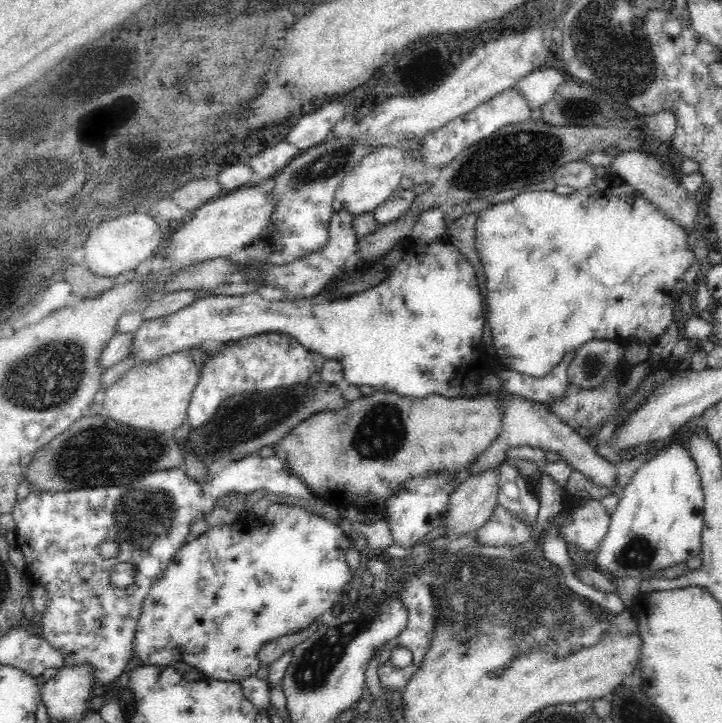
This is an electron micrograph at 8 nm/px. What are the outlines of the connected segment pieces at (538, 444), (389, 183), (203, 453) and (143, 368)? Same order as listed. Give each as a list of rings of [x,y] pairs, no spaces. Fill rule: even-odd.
[[[501,392],[492,396],[504,396],[501,402],[505,402],[502,433],[482,454],[478,455],[470,465],[470,477],[475,477],[487,470],[494,469],[504,461],[504,450],[510,446],[531,446],[542,449],[550,454],[550,457],[559,457],[571,464],[586,476],[596,486],[602,488],[616,487],[616,465],[600,457],[596,450],[590,447],[589,441],[580,437],[574,429],[570,429],[566,423],[562,423],[554,413],[550,413],[544,405],[528,401],[522,397]]]
[[[400,147],[378,148],[366,154],[358,165],[345,176],[335,192],[336,200],[342,203],[343,209],[358,214],[371,213],[381,205],[396,189],[400,188],[400,181],[404,177],[407,158]]]
[[[321,381],[317,388],[309,388],[304,384],[297,389],[235,396],[224,401],[215,415],[201,429],[190,432],[189,446],[196,458],[206,465],[216,460],[229,460],[233,463],[246,455],[257,454],[260,448],[282,440],[292,428],[312,415],[344,408],[347,402],[342,396],[341,388]]]
[[[183,352],[172,353],[155,363],[136,363],[105,392],[102,412],[117,423],[158,434],[173,432],[187,420],[190,399],[198,384],[200,366]]]

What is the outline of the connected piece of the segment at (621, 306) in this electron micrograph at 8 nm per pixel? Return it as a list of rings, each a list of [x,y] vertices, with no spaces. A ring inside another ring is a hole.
[[[615,174],[596,179],[588,188],[576,189],[572,194],[560,195],[555,190],[531,191],[524,190],[505,202],[479,212],[475,224],[476,251],[486,272],[487,282],[487,318],[491,326],[495,363],[502,365],[504,370],[528,375],[534,379],[545,377],[564,358],[567,352],[578,349],[591,340],[618,342],[640,338],[652,345],[668,324],[672,322],[672,304],[676,299],[676,285],[686,268],[694,262],[694,253],[688,247],[687,233],[674,221],[666,218],[658,211],[656,205],[638,194],[636,189],[621,181]]]

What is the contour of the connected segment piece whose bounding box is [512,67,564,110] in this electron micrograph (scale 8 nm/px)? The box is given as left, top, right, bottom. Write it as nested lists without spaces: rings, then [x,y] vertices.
[[[538,68],[521,78],[512,89],[522,96],[531,110],[540,109],[552,99],[556,89],[563,83],[562,74],[552,68]]]

